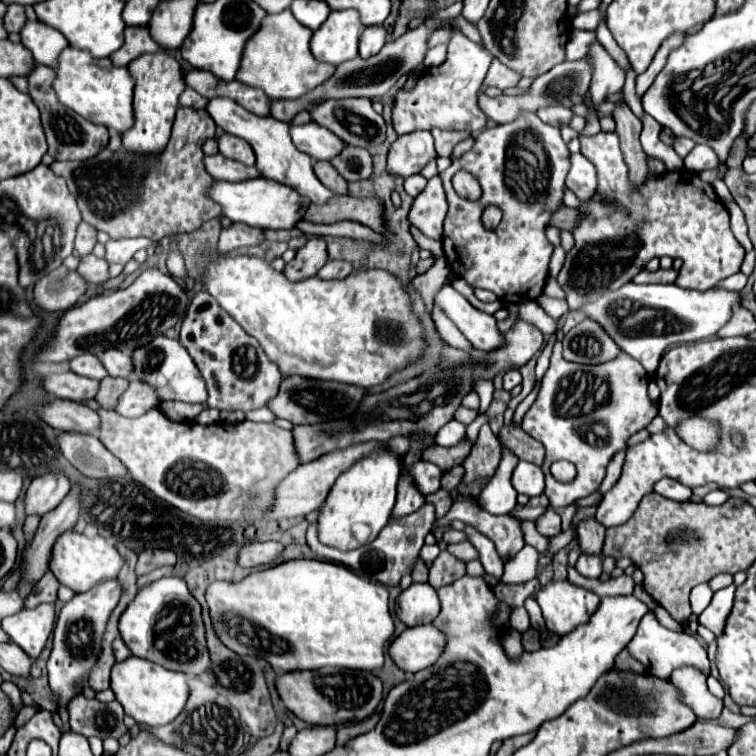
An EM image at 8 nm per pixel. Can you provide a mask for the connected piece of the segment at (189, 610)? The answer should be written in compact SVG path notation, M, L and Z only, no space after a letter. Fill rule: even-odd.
M169 576L169 578L161 578L157 582L143 586L137 592L137 596L131 600L131 604L123 610L123 614L119 618L119 634L133 656L147 658L167 670L183 672L187 676L197 676L197 674L205 672L209 666L209 652L205 646L205 628L203 628L203 620L201 620L201 606L191 596L183 578Z

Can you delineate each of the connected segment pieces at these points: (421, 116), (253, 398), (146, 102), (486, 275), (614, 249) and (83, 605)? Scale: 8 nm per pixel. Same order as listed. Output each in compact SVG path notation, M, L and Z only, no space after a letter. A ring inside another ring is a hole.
M445 26L445 30L451 32L447 60L439 66L427 68L411 90L399 88L399 92L395 94L391 118L393 118L393 130L399 136L415 130L433 130L433 128L469 130L477 134L487 126L487 118L485 114L481 114L481 108L477 106L477 92L489 70L493 56L489 50L477 46L461 32L455 32L451 26Z
M205 290L195 292L185 322L181 324L179 342L181 346L185 346L207 382L209 408L249 412L267 406L267 402L277 396L281 384L281 372L277 364L269 362L259 342L249 336L235 322L235 318L229 316L227 310L223 310Z
M159 50L157 54L143 54L141 58L137 58L137 62L131 62L127 68L135 78L135 126L121 134L123 148L129 152L161 152L171 136L179 96L185 90L181 64L167 50Z
M521 114L517 120L509 124L499 124L489 130L483 130L475 138L475 146L461 158L453 160L453 164L439 174L449 202L449 212L443 222L443 252L451 266L451 272L463 278L471 288L485 288L495 292L497 298L501 298L507 304L535 302L543 294L543 286L549 274L549 258L553 254L553 244L547 240L545 230L549 226L553 210L557 210L557 206L563 204L569 162L571 152L563 142L559 128L541 122L541 118L535 114ZM459 170L467 170L479 180L483 188L483 196L479 200L471 202L457 196L457 192L451 186L451 178ZM489 204L499 206L503 212L503 222L495 230L485 230L481 222L483 208Z
M599 132L593 138L579 136L581 154L597 168L597 194L579 206L581 222L573 230L575 248L567 254L567 260L557 276L559 284L567 292L569 308L581 308L585 302L597 300L601 294L619 290L625 282L631 282L635 274L639 274L651 258L671 256L681 258L683 268L675 281L678 286L691 290L709 290L717 286L721 280L737 274L741 270L745 250L735 240L729 226L729 212L715 194L711 184L705 184L697 174L689 170L665 172L661 178L645 182L641 190L633 190L627 178L627 166L623 162L623 154L619 150L619 136L615 132Z
M113 578L109 582L97 584L93 590L75 594L73 600L69 600L55 624L53 632L53 650L47 660L49 670L49 684L53 690L57 690L57 684L75 684L79 678L87 678L99 652L101 652L101 638L105 632L105 624L109 620L109 614L117 606L121 598L121 582L119 578Z

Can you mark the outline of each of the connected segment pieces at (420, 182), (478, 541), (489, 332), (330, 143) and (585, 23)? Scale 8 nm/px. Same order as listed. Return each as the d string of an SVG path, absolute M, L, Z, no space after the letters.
M417 174L417 176L409 176L409 178L403 182L403 188L405 188L405 192L407 192L409 196L415 198L417 194L423 192L425 184L427 184L427 180L425 180L421 174Z
M467 526L465 532L469 534L469 542L479 550L479 560L481 560L485 572L495 576L497 580L501 580L501 576L503 576L503 562L501 562L501 558L497 554L493 542L487 536L483 536L481 532L477 532L473 526Z
M443 284L443 288L435 294L435 302L441 304L473 348L489 352L505 344L505 338L497 328L497 320L473 308L457 290L451 288L451 284Z
M315 122L303 126L291 126L291 138L297 150L309 154L315 162L319 160L333 160L347 144L341 142L333 132L321 128Z
M591 10L591 12L581 12L573 18L573 28L579 28L579 30L597 30L597 26L601 24L603 16L601 16L601 10Z

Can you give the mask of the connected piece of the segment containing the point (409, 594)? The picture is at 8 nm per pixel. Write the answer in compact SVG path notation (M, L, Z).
M411 584L397 598L397 618L405 626L431 624L439 614L439 598L429 584Z

